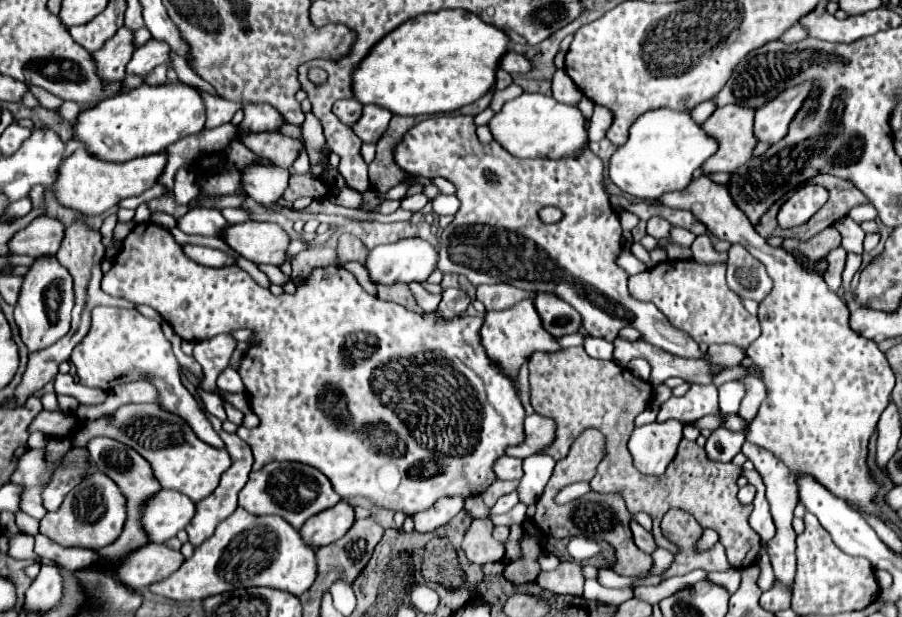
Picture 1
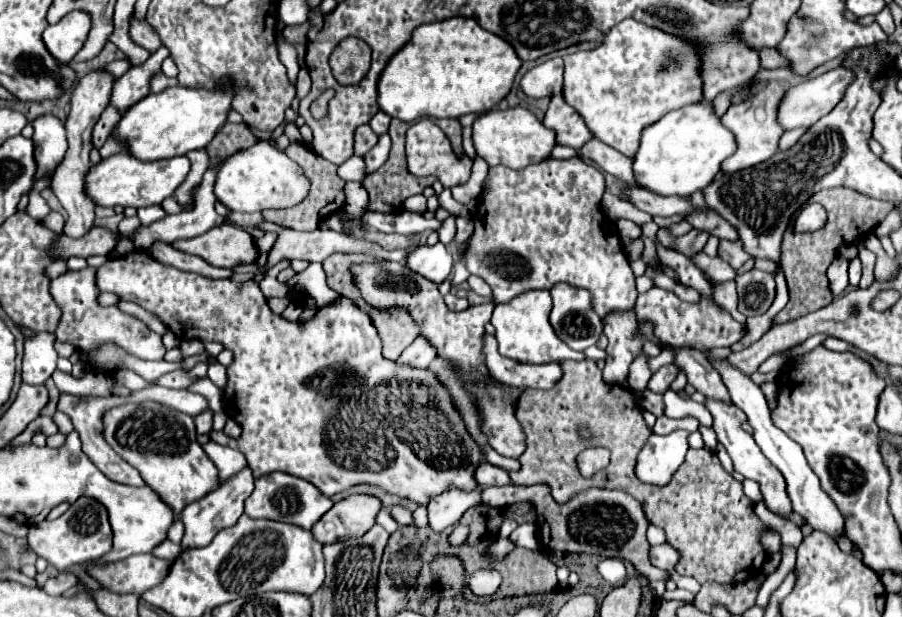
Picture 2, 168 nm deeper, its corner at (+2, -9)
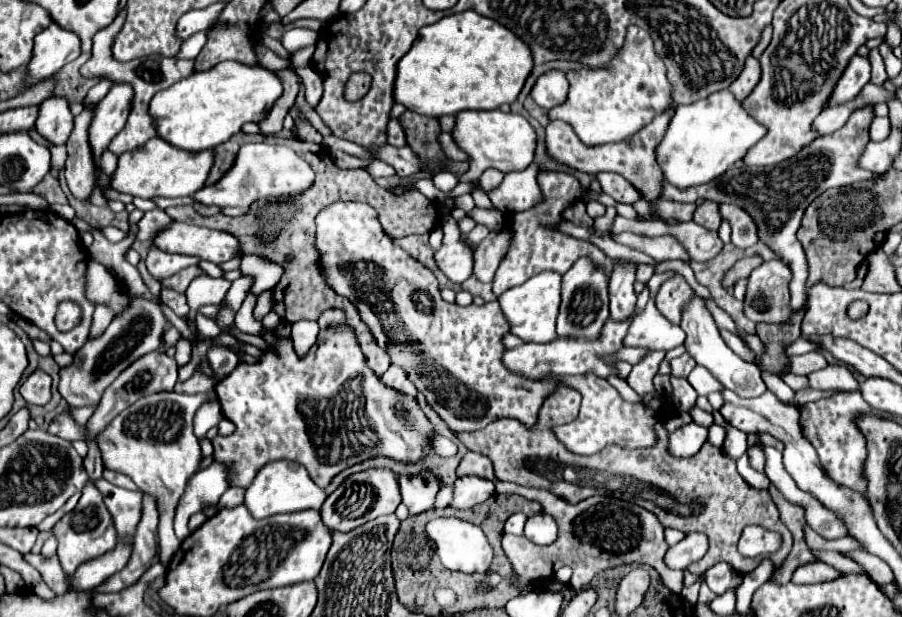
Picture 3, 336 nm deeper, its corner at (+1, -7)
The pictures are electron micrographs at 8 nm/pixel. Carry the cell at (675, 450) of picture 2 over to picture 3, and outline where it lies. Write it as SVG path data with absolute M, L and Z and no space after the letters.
M690 422L670 434L668 450L674 456L694 456L702 448L706 438L708 438L708 428Z

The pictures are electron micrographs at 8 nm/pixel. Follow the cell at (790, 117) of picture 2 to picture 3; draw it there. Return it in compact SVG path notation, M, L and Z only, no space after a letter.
M854 56L830 96L830 106L852 100L868 82L870 82L870 60L866 56Z

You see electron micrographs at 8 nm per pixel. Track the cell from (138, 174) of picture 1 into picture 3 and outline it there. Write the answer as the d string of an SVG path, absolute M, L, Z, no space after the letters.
M152 138L144 146L124 152L118 160L118 168L112 176L110 186L118 192L140 196L140 198L178 198L178 196L192 196L200 190L214 166L214 150L176 150L176 146L168 146L162 138Z

